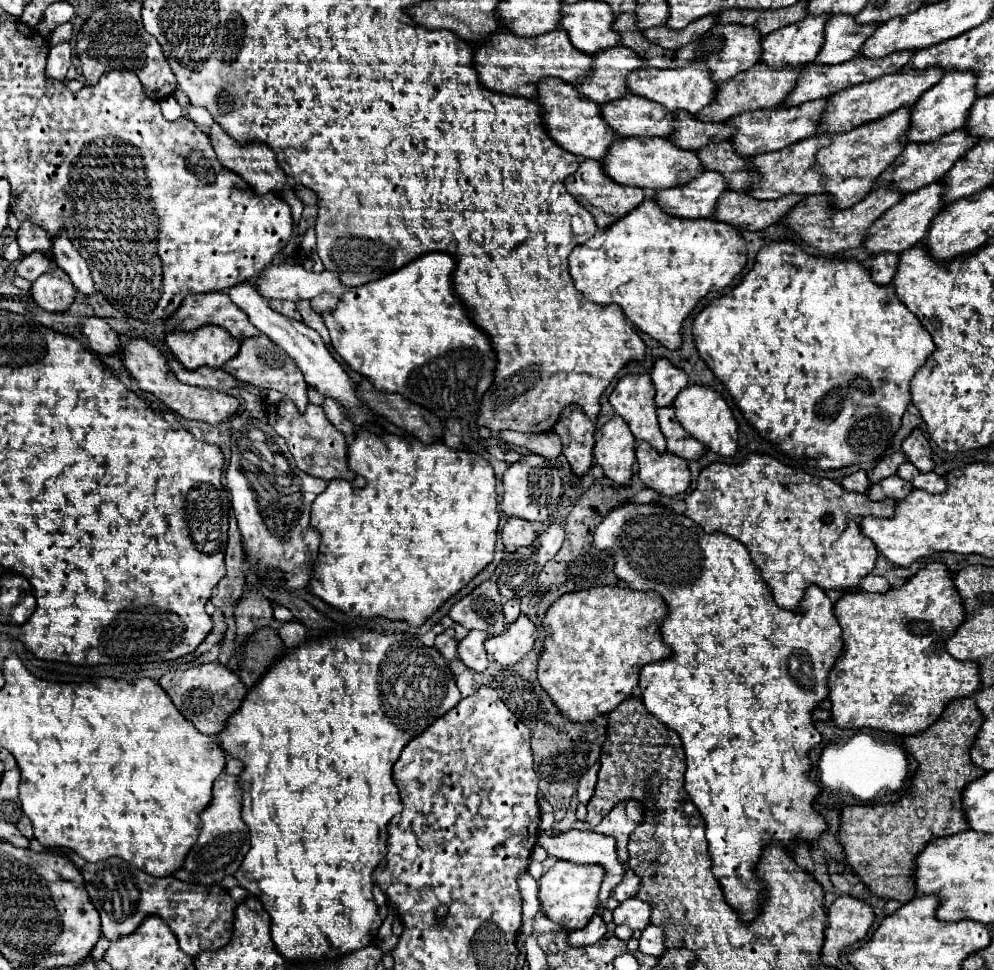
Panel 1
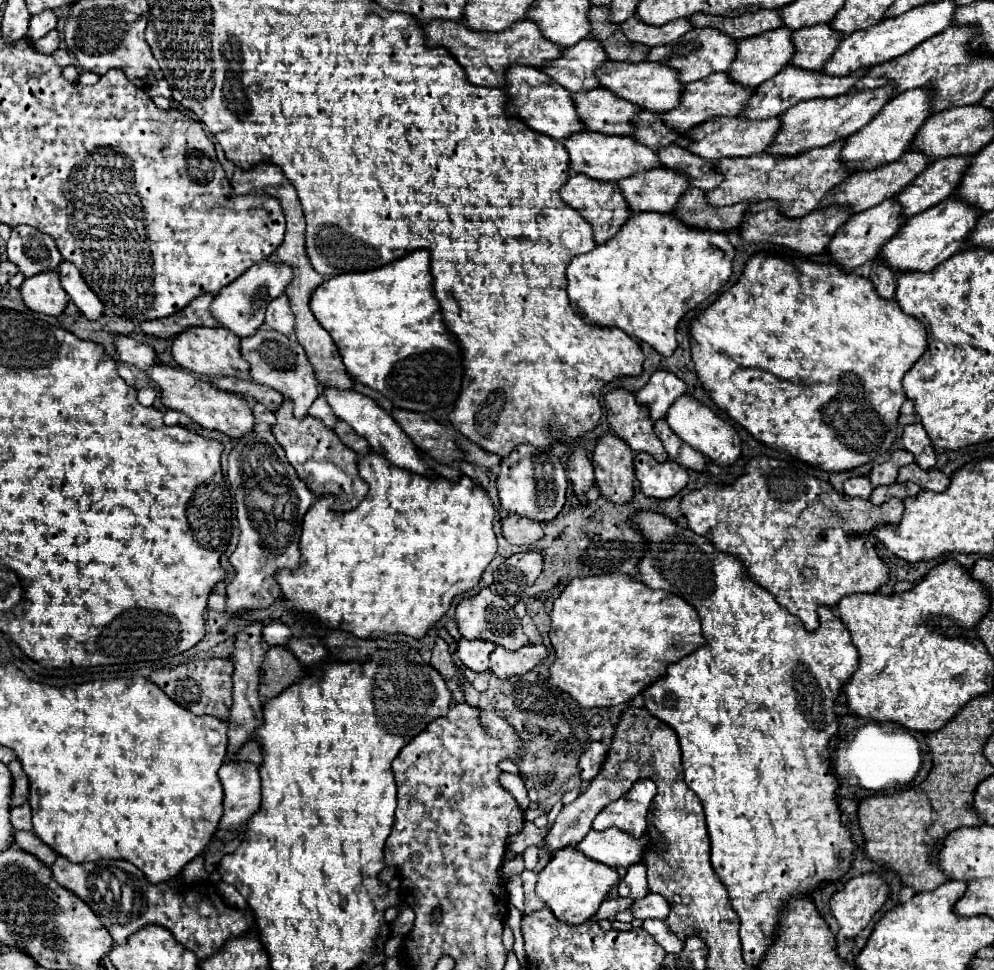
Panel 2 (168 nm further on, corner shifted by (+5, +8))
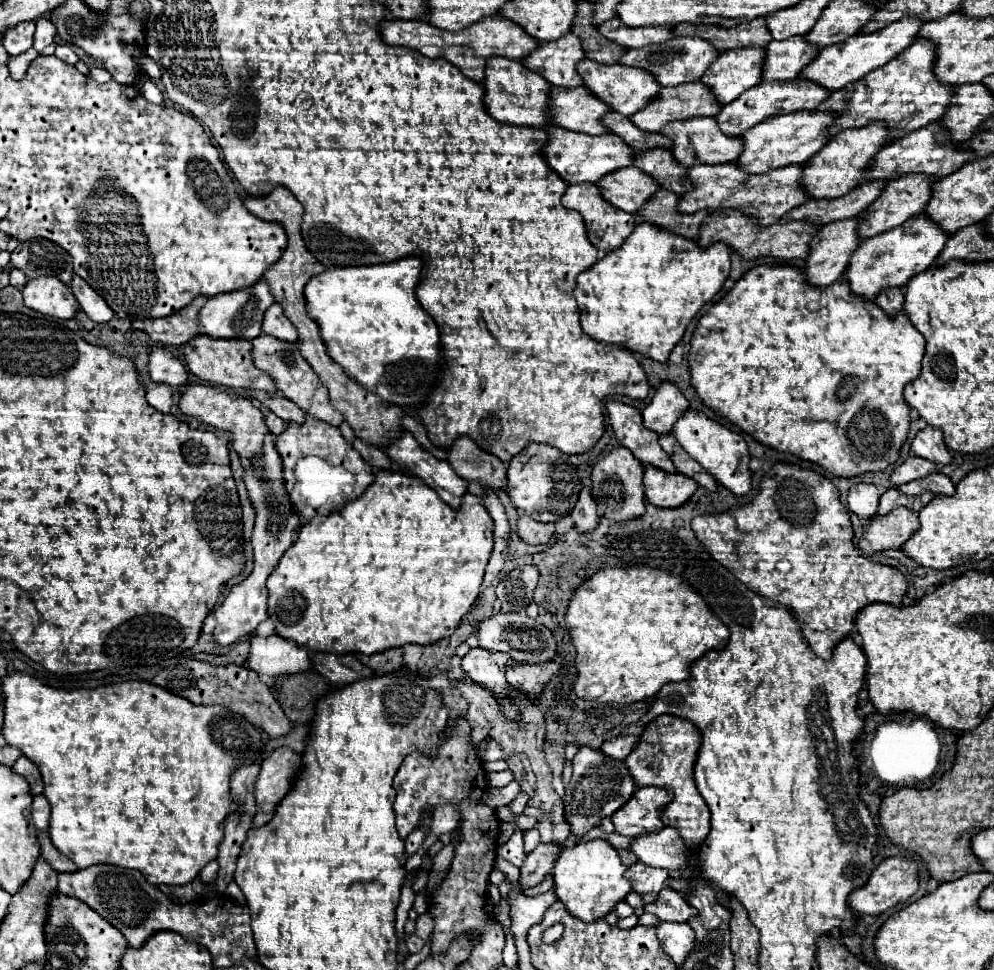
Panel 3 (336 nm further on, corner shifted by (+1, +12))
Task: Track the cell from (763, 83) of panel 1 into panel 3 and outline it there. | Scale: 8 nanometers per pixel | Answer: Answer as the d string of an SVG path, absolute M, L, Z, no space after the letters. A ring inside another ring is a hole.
M688 82L676 88L662 88L640 112L630 116L636 128L658 132L664 124L692 116L716 116L720 106L702 82Z

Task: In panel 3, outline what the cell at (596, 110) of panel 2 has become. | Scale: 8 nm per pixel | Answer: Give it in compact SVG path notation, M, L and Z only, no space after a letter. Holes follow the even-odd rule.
M584 86L552 88L552 126L590 136L606 134L600 118L608 114L608 104L590 96Z

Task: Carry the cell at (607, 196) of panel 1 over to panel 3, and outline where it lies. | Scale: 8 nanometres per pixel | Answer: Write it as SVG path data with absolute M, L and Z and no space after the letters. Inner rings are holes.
M572 184L572 186L568 186L566 194L562 196L562 206L582 214L582 220L586 224L586 236L600 252L610 252L610 250L620 248L624 244L624 240L630 236L630 232L634 230L634 226L636 226L634 214L620 212L618 208L608 204L600 196L596 184Z

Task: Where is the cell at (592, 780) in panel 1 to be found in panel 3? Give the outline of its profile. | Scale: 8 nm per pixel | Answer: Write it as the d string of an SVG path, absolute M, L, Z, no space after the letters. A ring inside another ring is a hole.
M632 734L632 736L616 736L614 740L606 740L606 742L602 744L600 750L602 750L606 756L610 756L610 758L624 760L624 758L632 752L632 748L638 744L638 740L640 740L640 734Z

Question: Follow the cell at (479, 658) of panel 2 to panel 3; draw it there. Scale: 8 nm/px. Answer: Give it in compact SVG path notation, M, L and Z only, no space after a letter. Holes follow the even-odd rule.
M472 648L464 658L462 658L462 670L466 676L480 684L482 688L490 690L492 696L496 696L496 702L500 706L500 712L504 714L506 720L520 722L520 712L518 706L510 700L510 688L506 682L506 668L508 668L510 656L504 652L486 652L484 648Z

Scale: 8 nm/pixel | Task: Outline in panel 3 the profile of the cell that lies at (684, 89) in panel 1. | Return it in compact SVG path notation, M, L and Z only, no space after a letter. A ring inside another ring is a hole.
M588 58L580 60L576 64L576 72L580 72L580 78L584 80L584 88L602 102L606 102L614 112L620 112L622 116L632 116L638 110L642 110L660 90L660 84L656 84L654 76L648 72L642 72L640 68L628 68L620 64L598 64Z

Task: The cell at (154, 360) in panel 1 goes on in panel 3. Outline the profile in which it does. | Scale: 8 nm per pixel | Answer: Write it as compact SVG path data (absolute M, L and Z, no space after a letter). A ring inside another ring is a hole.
M190 384L184 394L180 396L180 410L188 416L194 416L208 426L214 428L226 428L234 434L234 450L240 454L240 458L260 458L262 454L262 442L268 434L268 426L264 424L264 414L260 408L256 408L248 398L242 396L230 396L226 392L220 392L214 386L202 386L202 384Z

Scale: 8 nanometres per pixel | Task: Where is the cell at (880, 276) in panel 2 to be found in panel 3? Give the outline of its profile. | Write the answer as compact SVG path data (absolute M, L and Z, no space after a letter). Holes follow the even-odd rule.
M900 288L884 290L884 292L876 298L876 304L878 304L888 316L896 316L896 314L900 314L902 304L904 304L904 292L902 292Z

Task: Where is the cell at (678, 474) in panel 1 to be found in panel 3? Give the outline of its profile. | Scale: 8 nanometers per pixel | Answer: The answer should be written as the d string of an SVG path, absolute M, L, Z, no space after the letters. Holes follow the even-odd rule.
M646 466L644 472L646 500L658 508L678 508L698 490L698 484L684 474L668 474L664 470Z

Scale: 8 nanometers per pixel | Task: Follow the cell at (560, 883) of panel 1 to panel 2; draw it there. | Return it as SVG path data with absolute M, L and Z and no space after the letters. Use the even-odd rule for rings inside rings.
M568 846L568 848L554 852L554 856L546 864L546 868L538 872L536 894L540 900L544 900L544 904L554 912L554 916L560 922L582 924L594 916L598 906L604 902L606 892L616 882L618 882L616 868L604 866L596 860L588 860L588 856L584 856L582 852Z

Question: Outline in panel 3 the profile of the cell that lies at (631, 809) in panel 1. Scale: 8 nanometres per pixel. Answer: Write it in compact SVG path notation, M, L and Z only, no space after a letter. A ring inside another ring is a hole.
M658 786L638 788L636 794L624 804L610 820L616 826L618 834L624 836L642 836L646 832L658 832L664 828L660 820L660 810L670 804L672 792Z

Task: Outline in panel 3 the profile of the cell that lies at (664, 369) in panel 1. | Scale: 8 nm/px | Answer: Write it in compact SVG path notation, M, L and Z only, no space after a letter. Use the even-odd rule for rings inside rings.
M664 382L656 390L652 402L642 412L644 426L656 434L670 434L672 426L686 410L688 410L688 400L680 394L680 390L674 384Z

